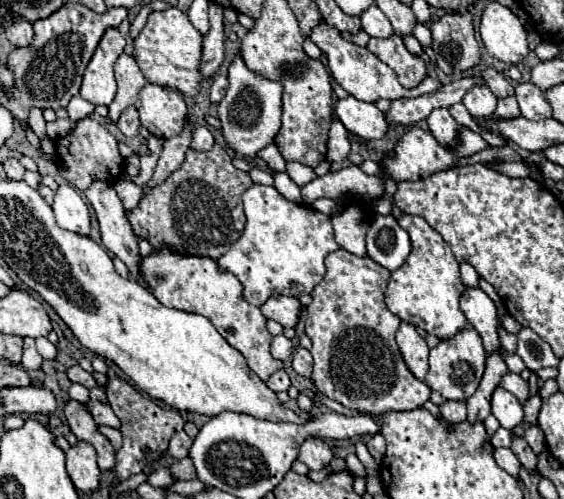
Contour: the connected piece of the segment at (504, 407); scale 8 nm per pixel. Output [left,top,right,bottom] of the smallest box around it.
[491,387,523,429]

